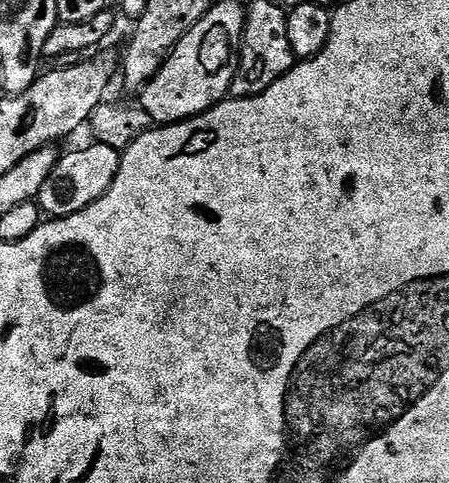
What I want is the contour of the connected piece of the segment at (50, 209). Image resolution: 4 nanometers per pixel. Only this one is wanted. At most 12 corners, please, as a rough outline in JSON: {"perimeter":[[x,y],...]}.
{"perimeter":[[96,142],[58,159],[37,204],[61,219],[105,196],[120,153]]}

